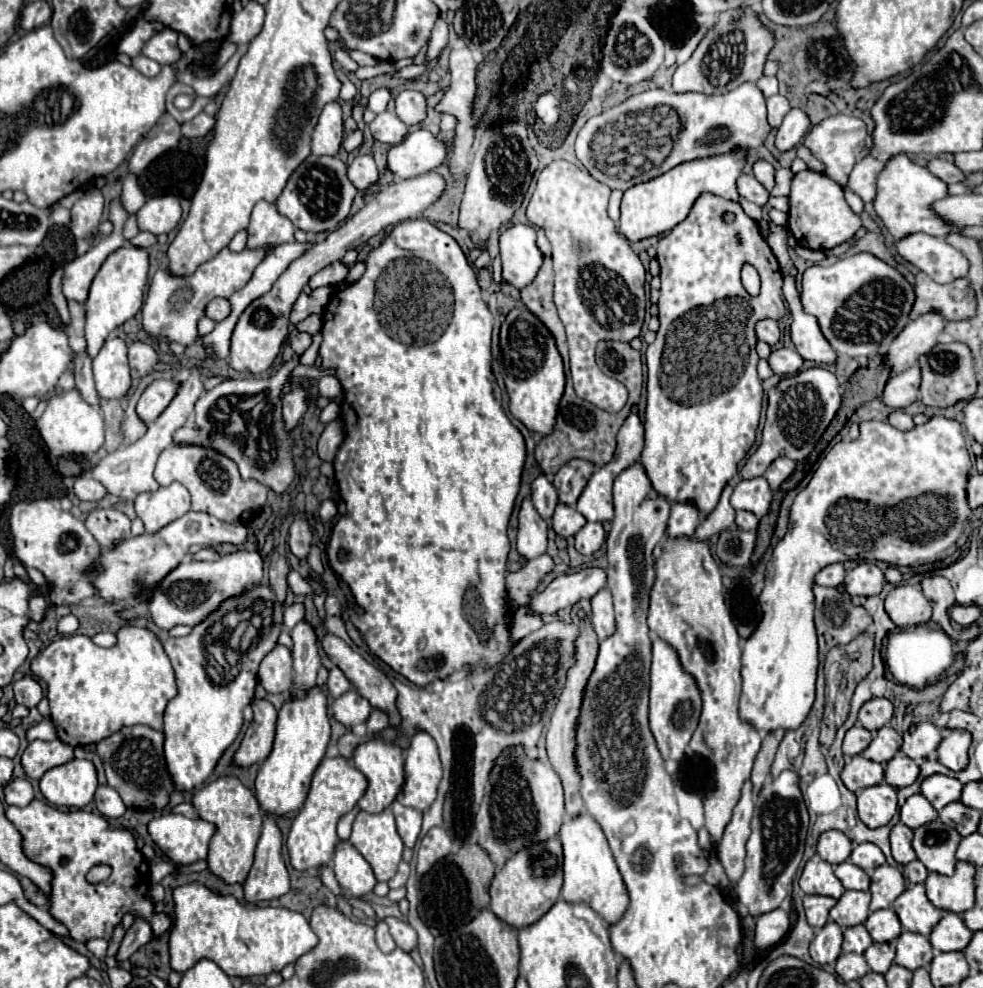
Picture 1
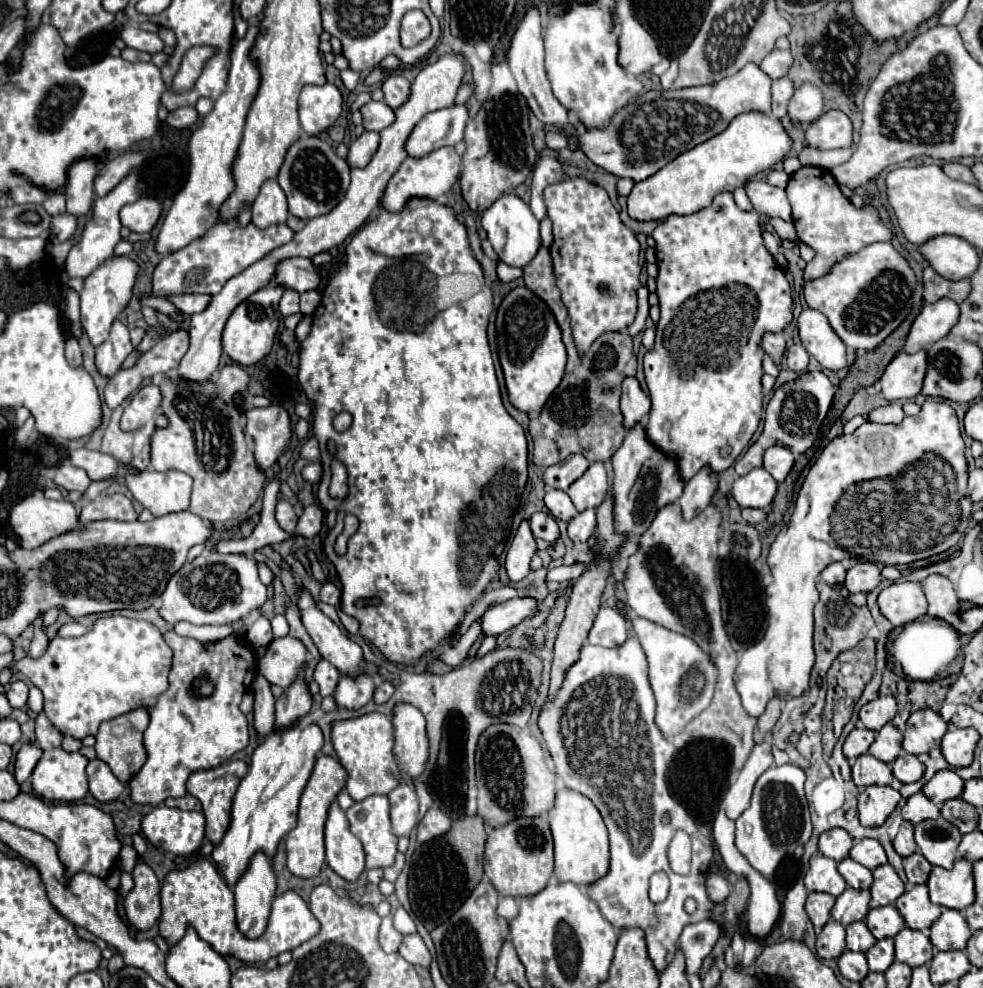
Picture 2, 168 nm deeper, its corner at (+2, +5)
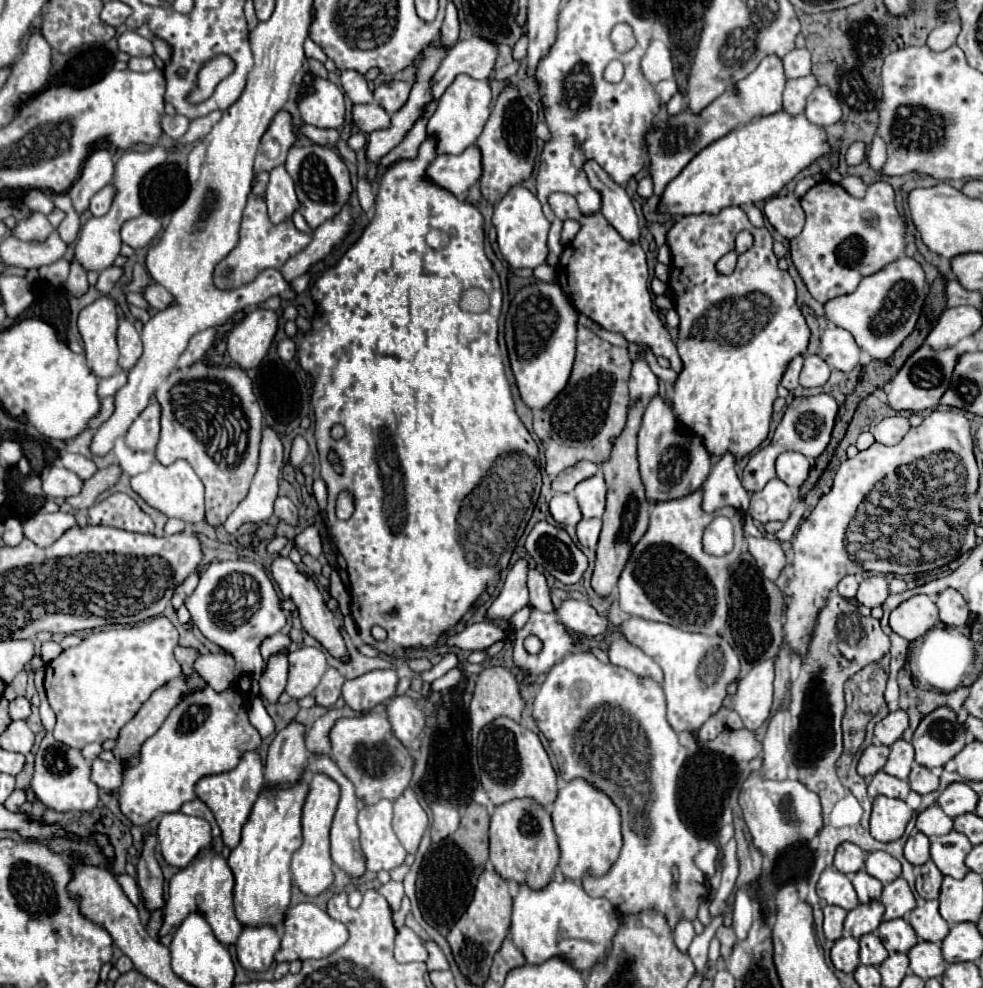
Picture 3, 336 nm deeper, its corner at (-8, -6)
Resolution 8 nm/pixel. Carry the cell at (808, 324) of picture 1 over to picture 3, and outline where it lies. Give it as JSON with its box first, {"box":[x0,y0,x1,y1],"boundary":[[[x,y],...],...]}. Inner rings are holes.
{"box":[821,323,861,371],"boundary":[[[827,323],[821,333],[821,359],[825,359],[833,369],[851,371],[859,363],[861,349],[853,335],[833,323]]]}

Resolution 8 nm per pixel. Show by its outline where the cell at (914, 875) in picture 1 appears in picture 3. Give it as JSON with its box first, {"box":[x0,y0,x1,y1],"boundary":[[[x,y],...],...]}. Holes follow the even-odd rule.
{"box":[917,861,943,899],"boundary":[[[927,861],[917,869],[917,893],[923,899],[937,899],[943,875],[933,861]]]}

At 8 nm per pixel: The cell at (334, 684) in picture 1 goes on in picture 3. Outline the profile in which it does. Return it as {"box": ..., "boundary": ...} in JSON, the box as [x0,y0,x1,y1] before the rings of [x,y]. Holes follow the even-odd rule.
{"box":[313,667,345,707],"boundary":[[[329,667],[327,673],[323,675],[321,683],[313,691],[313,697],[315,697],[317,705],[321,705],[321,707],[333,707],[335,701],[339,699],[339,695],[341,695],[343,683],[345,683],[345,679],[341,677],[341,673],[337,669]]]}

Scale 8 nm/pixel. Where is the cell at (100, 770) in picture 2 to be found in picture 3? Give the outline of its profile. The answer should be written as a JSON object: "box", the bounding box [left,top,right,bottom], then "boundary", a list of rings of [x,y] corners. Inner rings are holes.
{"box":[91,759,121,793],"boundary":[[[95,759],[93,765],[91,765],[91,781],[99,787],[99,789],[105,789],[105,791],[111,791],[115,793],[121,785],[121,763],[115,759],[115,761],[101,761],[101,759]]]}

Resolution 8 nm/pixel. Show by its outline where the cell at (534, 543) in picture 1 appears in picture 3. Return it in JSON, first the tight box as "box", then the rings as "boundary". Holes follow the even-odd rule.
{"box":[485,559,529,621],"boundary":[[[519,559],[511,571],[507,573],[505,585],[499,593],[499,597],[493,601],[493,605],[487,609],[485,617],[491,621],[503,619],[507,621],[509,617],[513,617],[513,613],[517,613],[519,609],[523,609],[525,605],[529,605],[529,591],[527,591],[527,561]]]}

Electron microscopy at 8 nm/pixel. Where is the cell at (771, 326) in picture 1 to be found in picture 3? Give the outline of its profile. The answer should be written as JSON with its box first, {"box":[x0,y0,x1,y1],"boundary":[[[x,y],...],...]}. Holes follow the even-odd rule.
{"box":[781,355,803,391],"boundary":[[[801,355],[795,357],[795,359],[789,363],[789,367],[787,367],[785,375],[783,375],[783,381],[781,381],[781,385],[783,385],[787,391],[793,391],[793,389],[799,387],[801,367],[803,367],[803,357],[801,357]]]}

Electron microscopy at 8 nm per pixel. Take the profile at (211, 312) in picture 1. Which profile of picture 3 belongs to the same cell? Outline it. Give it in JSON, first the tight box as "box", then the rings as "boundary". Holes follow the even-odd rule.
{"box":[143,283,173,311],"boundary":[[[157,283],[147,285],[147,287],[143,289],[143,297],[145,297],[145,301],[149,303],[149,307],[153,307],[153,309],[157,309],[157,311],[173,305],[171,293],[169,293],[165,287],[157,285]]]}

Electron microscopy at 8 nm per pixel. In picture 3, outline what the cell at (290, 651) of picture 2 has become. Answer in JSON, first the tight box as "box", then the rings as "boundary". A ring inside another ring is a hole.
{"box":[285,647,327,699],"boundary":[[[301,647],[289,653],[289,681],[285,691],[293,699],[307,697],[315,691],[325,671],[327,671],[325,653],[315,647]]]}

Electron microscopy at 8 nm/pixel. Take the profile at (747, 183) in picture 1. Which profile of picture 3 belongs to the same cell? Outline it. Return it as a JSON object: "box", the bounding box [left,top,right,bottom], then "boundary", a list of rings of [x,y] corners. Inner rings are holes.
{"box":[763,195,805,239],"boundary":[[[795,195],[771,197],[765,203],[763,213],[767,221],[773,225],[773,229],[787,239],[797,237],[805,225],[805,213],[801,209],[801,201]]]}

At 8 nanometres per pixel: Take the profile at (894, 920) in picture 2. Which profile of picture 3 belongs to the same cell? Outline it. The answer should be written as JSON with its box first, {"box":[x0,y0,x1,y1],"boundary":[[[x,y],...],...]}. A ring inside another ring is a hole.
{"box":[877,917,919,953],"boundary":[[[903,917],[893,921],[883,921],[877,929],[877,935],[881,937],[889,953],[899,953],[899,951],[907,953],[919,941],[913,927]]]}

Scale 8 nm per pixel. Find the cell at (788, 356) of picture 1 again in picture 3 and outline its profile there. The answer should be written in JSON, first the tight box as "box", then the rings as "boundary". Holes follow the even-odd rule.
{"box":[801,355,831,387],"boundary":[[[819,355],[805,357],[805,365],[801,371],[801,385],[803,387],[821,387],[827,383],[829,375],[831,375],[831,367]]]}

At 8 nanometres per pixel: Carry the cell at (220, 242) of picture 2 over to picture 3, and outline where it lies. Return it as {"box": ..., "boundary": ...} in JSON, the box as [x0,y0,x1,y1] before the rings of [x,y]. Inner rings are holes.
{"box":[215,193,311,289],"boundary":[[[251,193],[247,197],[247,207],[243,211],[243,223],[241,223],[241,241],[239,245],[215,267],[215,285],[219,289],[235,289],[249,281],[253,281],[263,269],[281,269],[287,259],[303,251],[311,241],[311,235],[301,233],[293,221],[281,221],[271,223],[267,215],[265,199]]]}

